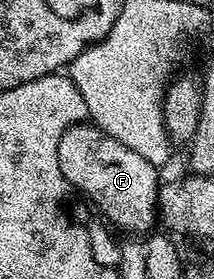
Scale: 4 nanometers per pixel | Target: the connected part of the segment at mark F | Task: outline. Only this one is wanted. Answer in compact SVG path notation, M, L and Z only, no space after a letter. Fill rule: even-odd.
M85 123L68 128L66 134L62 134L62 142L58 142L58 162L69 186L77 188L114 227L132 232L128 234L148 234L153 231L152 223L157 223L158 220L158 197L162 184L162 180L156 177L157 165L146 162L99 128L87 126Z

